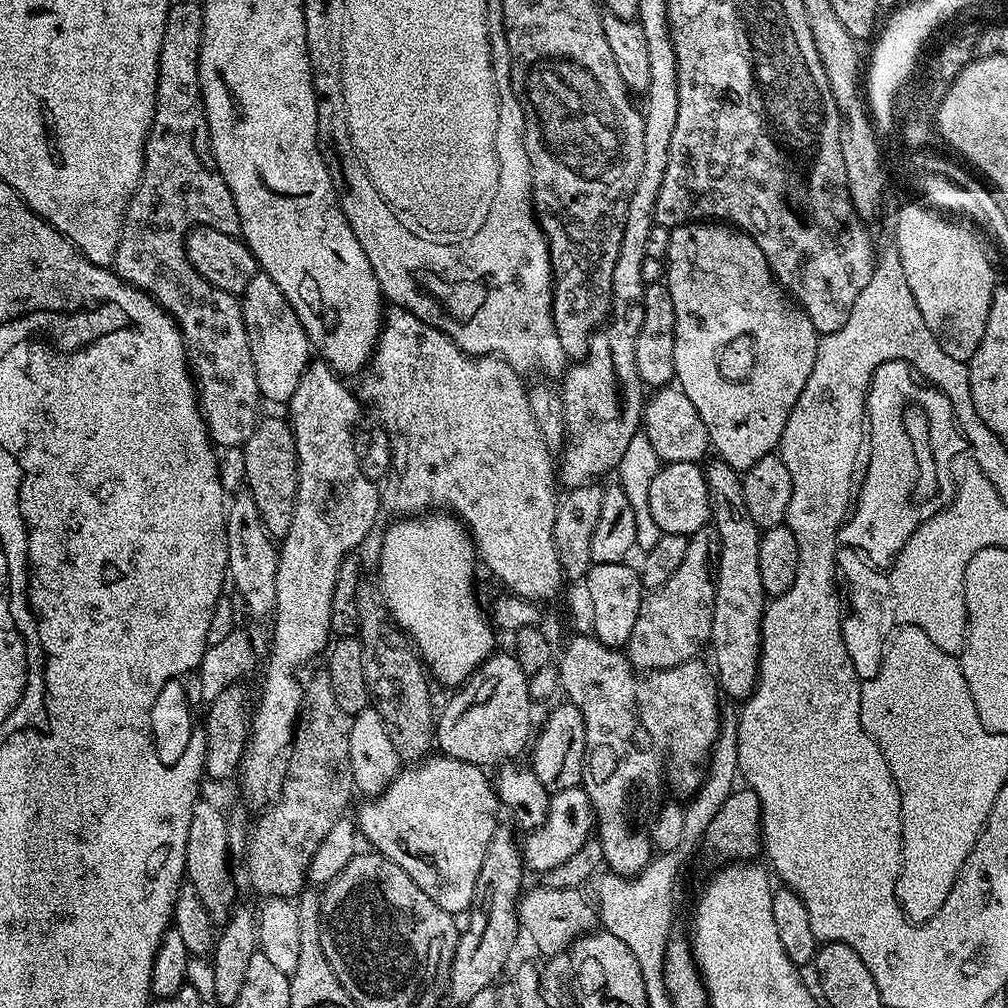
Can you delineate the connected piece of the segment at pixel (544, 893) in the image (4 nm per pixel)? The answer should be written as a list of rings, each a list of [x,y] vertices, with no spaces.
[[[529,887],[521,895],[518,905],[520,926],[525,937],[536,943],[540,952],[545,952],[545,957],[556,958],[560,951],[571,949],[572,945],[584,935],[593,931],[598,924],[598,908],[591,899],[583,896],[580,888],[540,888]]]

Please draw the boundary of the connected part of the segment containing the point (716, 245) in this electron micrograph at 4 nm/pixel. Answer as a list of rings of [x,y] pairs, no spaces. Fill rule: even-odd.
[[[693,222],[671,229],[666,255],[666,283],[670,290],[670,298],[674,298],[674,314],[676,315],[675,383],[686,394],[686,398],[690,398],[690,402],[694,402],[708,431],[708,440],[715,455],[726,461],[731,468],[746,470],[750,466],[754,466],[754,462],[758,462],[758,458],[766,458],[777,451],[790,410],[794,406],[794,402],[798,402],[798,394],[802,394],[802,390],[806,386],[806,378],[810,378],[810,370],[814,370],[814,358],[818,354],[820,336],[814,322],[810,322],[810,318],[804,313],[803,308],[777,284],[762,250],[753,242],[751,236],[727,223]]]

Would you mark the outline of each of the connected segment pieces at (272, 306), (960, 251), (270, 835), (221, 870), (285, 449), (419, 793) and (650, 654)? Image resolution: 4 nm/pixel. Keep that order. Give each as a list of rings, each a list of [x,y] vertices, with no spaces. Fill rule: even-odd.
[[[257,271],[256,276],[250,278],[250,286],[246,286],[239,301],[261,397],[267,403],[269,400],[272,404],[287,405],[294,390],[298,390],[298,382],[310,363],[306,330],[290,302],[284,297],[284,291],[265,272]]]
[[[904,204],[896,216],[894,243],[902,258],[902,270],[906,270],[906,280],[918,302],[918,310],[922,318],[926,318],[926,326],[930,326],[936,336],[939,351],[950,354],[950,358],[957,362],[967,362],[978,350],[986,330],[992,294],[998,287],[996,272],[992,269],[992,260],[983,242],[966,225],[955,224],[947,220],[952,218],[941,214],[936,208],[920,204]]]
[[[328,675],[310,677],[303,690],[304,702],[294,733],[296,753],[288,760],[280,797],[263,809],[248,838],[248,876],[264,898],[296,898],[305,891],[314,850],[330,834],[334,822],[342,819],[354,797],[350,770],[352,717],[338,706]]]
[[[201,798],[196,801],[194,814],[190,818],[190,838],[186,842],[186,880],[194,886],[194,890],[198,890],[202,906],[216,922],[223,921],[238,900],[228,860],[228,821],[225,813],[220,813],[219,806],[211,804],[207,798]]]
[[[270,416],[259,419],[253,434],[242,445],[246,465],[245,485],[258,506],[259,516],[267,532],[276,540],[282,540],[289,532],[297,498],[296,439],[293,437],[291,423],[285,417],[282,418]]]
[[[432,754],[427,758],[421,759],[419,763],[412,762],[407,766],[401,767],[396,773],[396,777],[384,787],[383,792],[375,798],[365,799],[364,805],[360,808],[360,813],[354,817],[355,823],[358,825],[358,832],[361,837],[364,836],[369,840],[371,847],[382,853],[386,858],[390,858],[390,862],[394,862],[398,866],[402,866],[402,870],[406,870],[406,874],[410,874],[410,878],[414,878],[414,882],[423,892],[430,894],[430,898],[434,898],[434,902],[438,902],[438,906],[442,906],[442,910],[453,914],[464,914],[471,909],[472,899],[474,898],[474,890],[478,882],[478,870],[482,870],[482,858],[486,855],[486,846],[490,846],[490,838],[494,834],[498,817],[496,811],[501,811],[502,805],[496,795],[493,781],[490,779],[483,767],[470,762],[462,762],[455,760],[443,754]]]
[[[715,527],[698,530],[688,541],[682,564],[661,587],[649,591],[640,603],[638,622],[626,645],[626,655],[637,670],[673,668],[687,660],[697,659],[712,638],[714,565],[720,554],[720,539]]]

